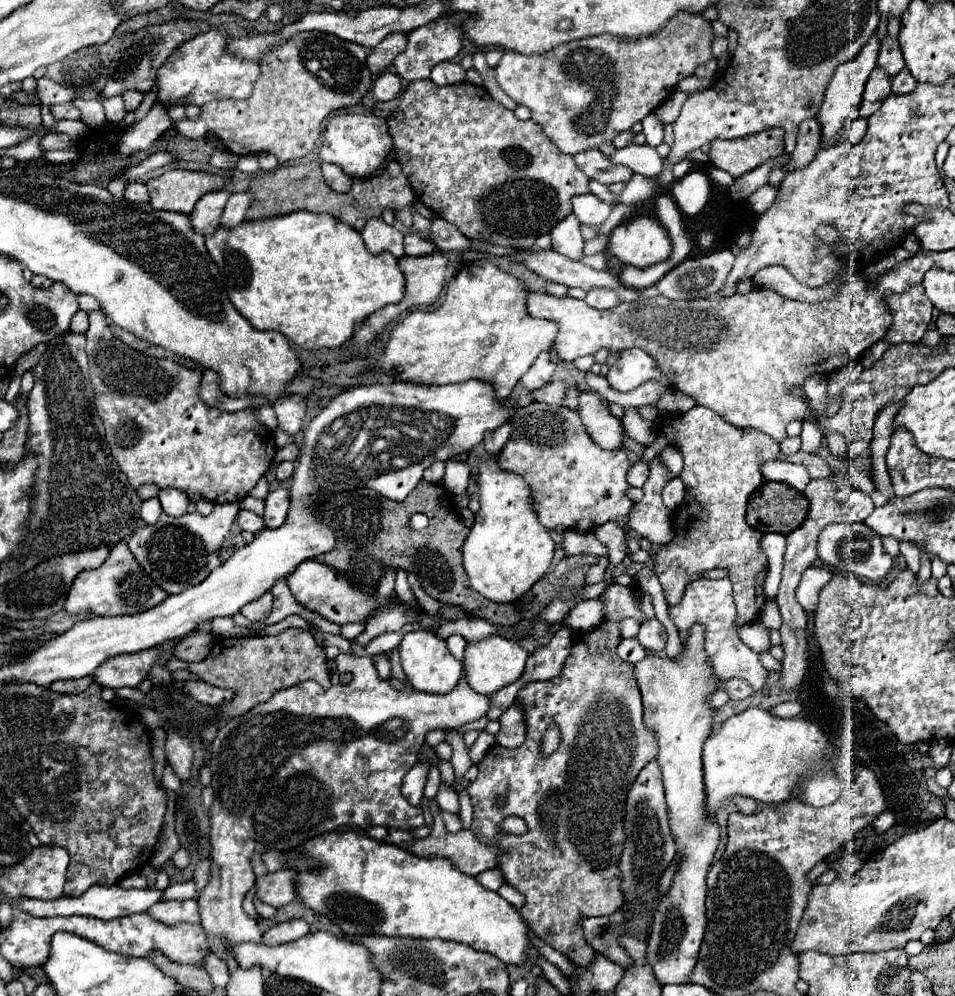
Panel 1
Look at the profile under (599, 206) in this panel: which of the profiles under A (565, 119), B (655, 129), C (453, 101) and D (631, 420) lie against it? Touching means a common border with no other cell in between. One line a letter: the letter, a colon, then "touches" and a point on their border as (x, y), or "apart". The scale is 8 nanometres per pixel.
A: apart
B: apart
C: touches (575, 195)
D: apart

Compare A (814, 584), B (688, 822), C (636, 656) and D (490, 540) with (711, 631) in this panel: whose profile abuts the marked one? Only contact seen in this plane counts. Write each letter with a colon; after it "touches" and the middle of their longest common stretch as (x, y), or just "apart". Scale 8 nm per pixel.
A: apart
B: touches (704, 645)
C: apart
D: apart

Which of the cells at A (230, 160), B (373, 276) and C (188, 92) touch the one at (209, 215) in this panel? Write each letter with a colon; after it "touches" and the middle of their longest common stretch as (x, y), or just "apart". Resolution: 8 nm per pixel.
A: apart
B: touches (212, 232)
C: apart

